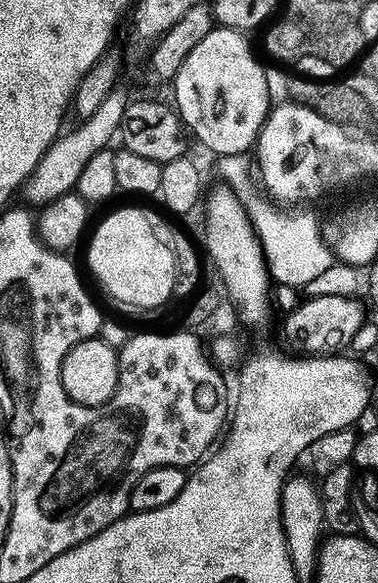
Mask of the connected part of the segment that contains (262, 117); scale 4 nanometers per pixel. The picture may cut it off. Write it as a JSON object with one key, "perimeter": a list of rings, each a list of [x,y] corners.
{"perimeter":[[[214,28],[182,63],[174,80],[174,105],[185,130],[216,157],[251,154],[274,108],[268,77],[244,37],[238,29]]]}

